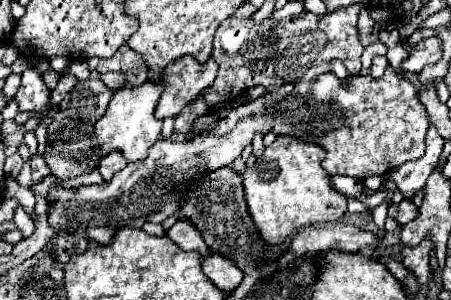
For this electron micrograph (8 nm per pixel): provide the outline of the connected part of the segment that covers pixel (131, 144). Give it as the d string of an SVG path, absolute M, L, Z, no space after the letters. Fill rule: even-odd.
M147 81L141 86L123 88L113 96L113 100L107 106L107 112L95 124L97 148L99 148L101 158L113 150L121 152L127 162L139 162L147 158L147 150L159 140L159 134L161 134L161 120L155 120L153 116L153 110L155 110L161 92L163 88L159 88L159 84Z

